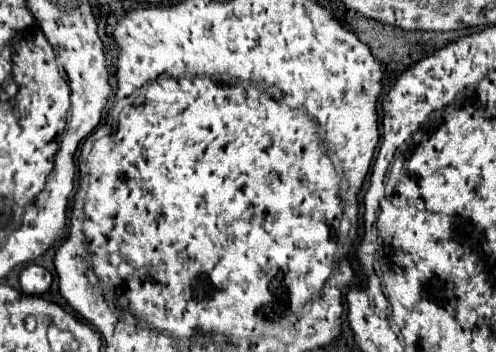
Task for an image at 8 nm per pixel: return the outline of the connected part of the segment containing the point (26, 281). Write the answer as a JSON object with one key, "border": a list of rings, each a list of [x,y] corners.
{"border":[[[31,263],[31,265],[21,269],[19,283],[21,283],[23,293],[27,293],[27,295],[43,295],[51,287],[53,277],[45,267]]]}

